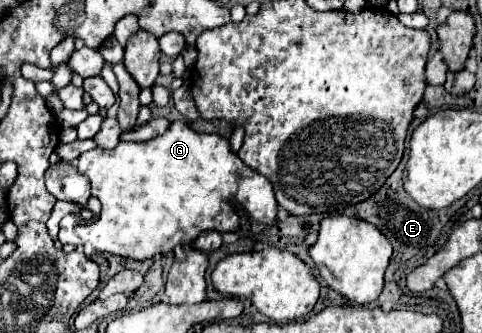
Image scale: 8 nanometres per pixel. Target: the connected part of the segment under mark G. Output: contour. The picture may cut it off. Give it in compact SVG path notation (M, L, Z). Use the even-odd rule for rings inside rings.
M176 120L176 122L170 122L170 128L162 134L162 136L156 136L148 142L120 142L114 150L102 150L102 148L94 148L94 150L88 150L84 154L80 154L78 158L78 170L82 174L86 174L92 182L92 196L96 196L100 202L102 202L102 214L100 214L100 220L96 220L94 224L81 225L75 223L75 215L68 214L60 221L60 229L58 238L62 244L76 244L76 246L82 246L82 244L92 244L96 250L100 252L112 252L112 254L120 254L124 258L134 258L134 260L150 260L150 258L156 258L158 254L166 254L166 252L172 252L174 246L182 244L192 244L196 240L196 236L204 230L216 230L216 232L236 232L240 228L240 218L234 210L234 204L238 202L250 218L258 220L260 224L274 224L276 220L276 198L274 198L274 192L272 192L272 186L270 186L270 180L264 178L262 174L254 172L252 168L248 168L232 150L230 150L230 144L226 138L218 138L216 134L198 134L194 132L184 120Z

